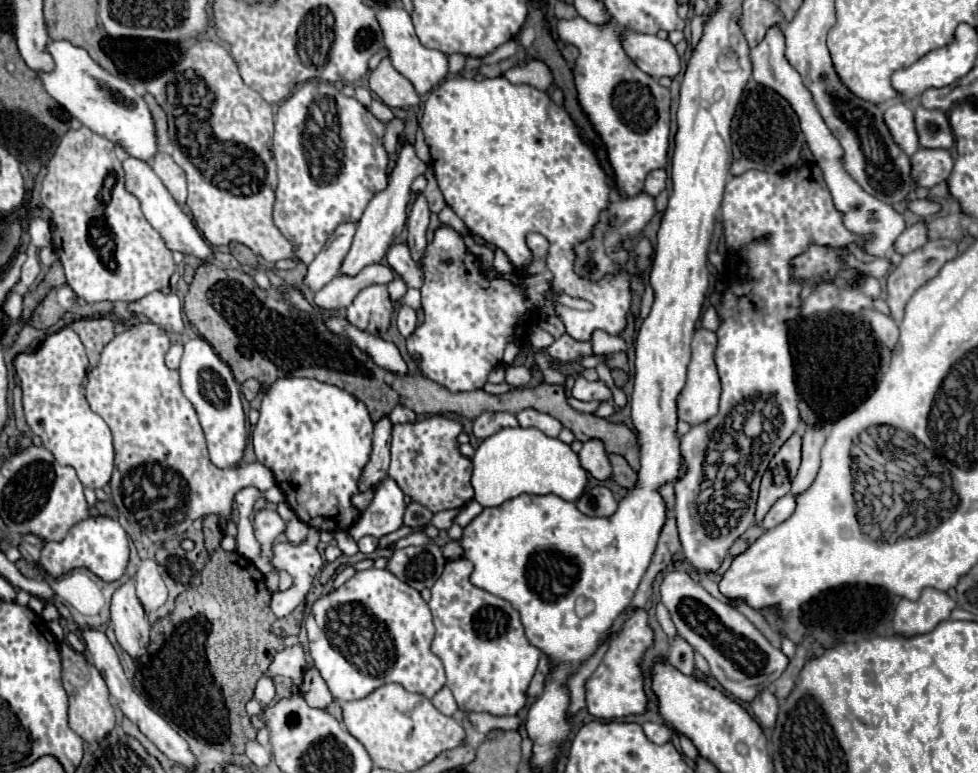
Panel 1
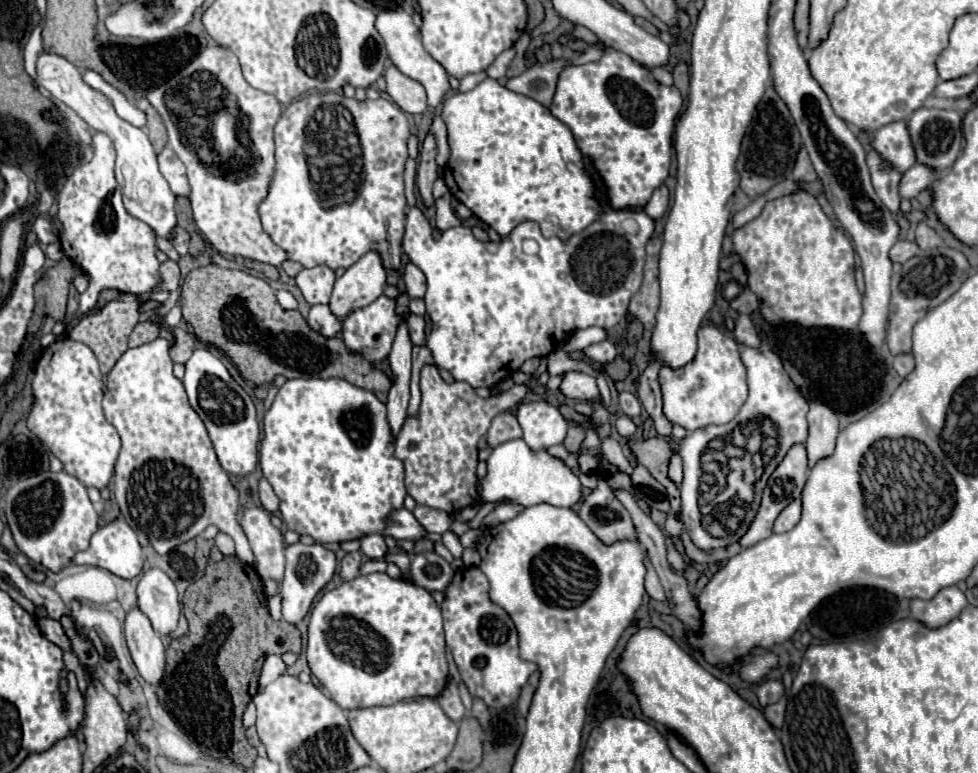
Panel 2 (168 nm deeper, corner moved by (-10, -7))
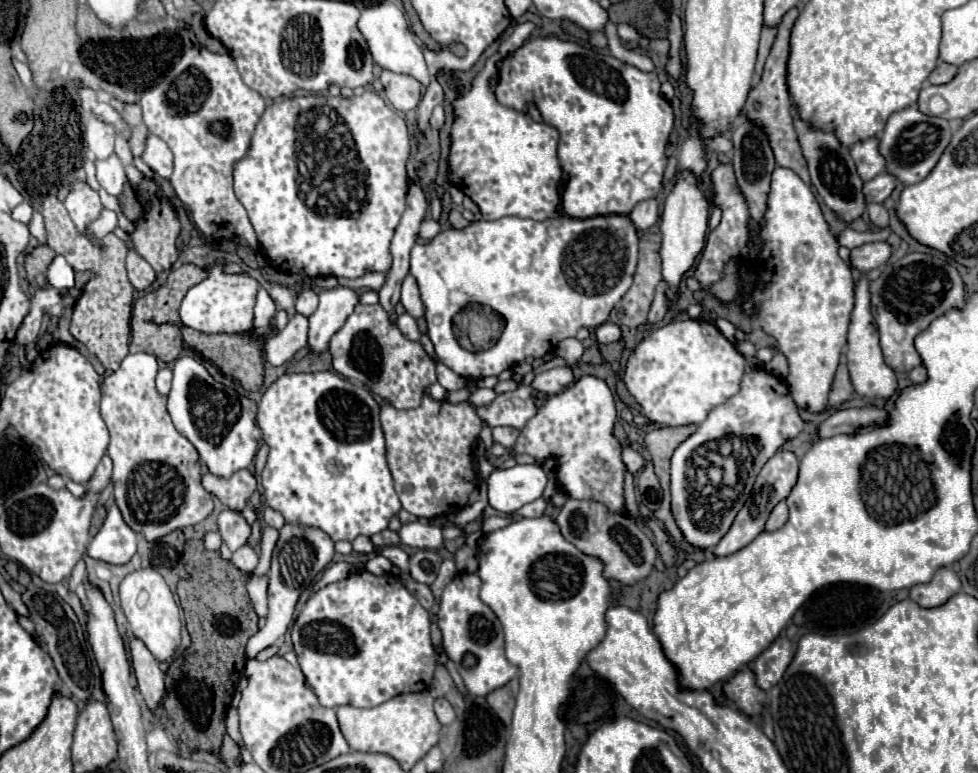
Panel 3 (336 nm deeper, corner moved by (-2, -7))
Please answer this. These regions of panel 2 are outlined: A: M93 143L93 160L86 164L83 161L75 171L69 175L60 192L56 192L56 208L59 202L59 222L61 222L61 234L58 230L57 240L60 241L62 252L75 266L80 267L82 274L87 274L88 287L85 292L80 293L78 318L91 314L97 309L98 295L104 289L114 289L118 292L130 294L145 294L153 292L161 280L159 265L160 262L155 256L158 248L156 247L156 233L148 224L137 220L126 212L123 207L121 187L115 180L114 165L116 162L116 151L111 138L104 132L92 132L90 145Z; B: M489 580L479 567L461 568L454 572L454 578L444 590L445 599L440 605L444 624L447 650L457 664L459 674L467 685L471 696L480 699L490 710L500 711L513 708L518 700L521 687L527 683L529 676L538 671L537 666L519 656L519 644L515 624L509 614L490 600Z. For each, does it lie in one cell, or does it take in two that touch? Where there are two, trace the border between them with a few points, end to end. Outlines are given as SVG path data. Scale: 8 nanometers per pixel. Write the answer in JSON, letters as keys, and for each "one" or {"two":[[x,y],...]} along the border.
{"A":"one","B":"one"}

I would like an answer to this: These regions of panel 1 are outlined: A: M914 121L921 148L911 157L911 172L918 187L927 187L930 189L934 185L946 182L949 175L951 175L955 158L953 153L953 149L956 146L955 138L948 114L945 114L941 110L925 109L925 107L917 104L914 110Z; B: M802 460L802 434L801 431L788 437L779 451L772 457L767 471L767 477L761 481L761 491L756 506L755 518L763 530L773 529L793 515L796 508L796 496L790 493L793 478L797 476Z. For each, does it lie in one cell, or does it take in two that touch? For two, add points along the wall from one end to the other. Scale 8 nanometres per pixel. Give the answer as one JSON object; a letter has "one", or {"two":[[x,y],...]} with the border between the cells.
{"A":{"two":[[921,148],[946,148],[952,151]]},"B":{"two":[[789,492],[784,494],[764,514],[759,523]]}}

